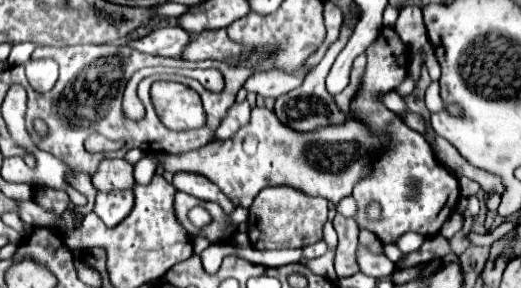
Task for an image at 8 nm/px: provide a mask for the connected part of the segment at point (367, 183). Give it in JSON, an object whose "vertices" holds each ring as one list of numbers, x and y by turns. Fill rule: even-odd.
{"vertices":[[384,27,378,39,370,45,370,49,366,49,366,69,364,69,360,87,356,89,350,101,350,109,352,109,352,115,362,125,372,129,374,135,378,133,388,135,388,145,384,147,386,155,380,155,372,163,370,173,356,181,352,195,358,201,356,223,376,233,380,241,396,243,398,237,406,231,416,231,426,237,436,235,442,223,456,211,458,197,460,197,460,185,458,185,458,179,450,175,450,171,446,171,446,167,438,159,434,159,434,153,428,141,420,133,412,131,400,115,386,109,386,105,380,101,380,95,394,91,408,77,408,69,404,61,400,59,404,53,404,45,400,37,396,33,384,33,384,31,394,31,394,29],[410,181,420,183,418,203,408,203,408,193,410,193,408,183],[370,203,380,205,380,219,376,221,370,219,366,213,366,207]]}

